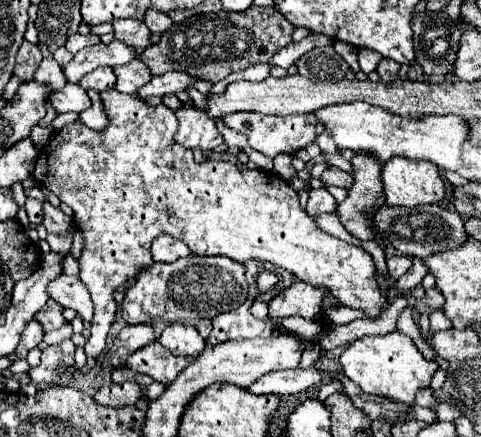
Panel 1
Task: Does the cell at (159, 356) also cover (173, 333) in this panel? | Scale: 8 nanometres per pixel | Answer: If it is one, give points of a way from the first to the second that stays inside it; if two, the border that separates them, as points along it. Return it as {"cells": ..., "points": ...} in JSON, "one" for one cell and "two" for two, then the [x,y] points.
{"cells":"two","points":[[157,341],[160,342],[162,346],[168,348],[168,350],[172,352],[174,356],[196,357]]}

